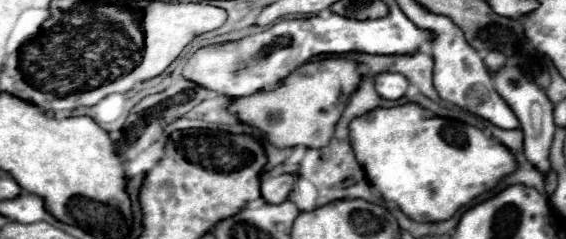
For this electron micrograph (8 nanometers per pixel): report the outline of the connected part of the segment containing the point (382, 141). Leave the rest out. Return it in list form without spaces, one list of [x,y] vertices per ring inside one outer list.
[[[415,103],[369,111],[367,115],[353,119],[349,129],[355,157],[363,167],[369,183],[383,195],[385,201],[393,201],[407,217],[421,223],[451,219],[463,205],[495,189],[503,177],[511,175],[517,169],[515,155],[495,139],[485,137],[477,127],[455,125],[453,121],[439,117],[427,119],[423,109]]]

